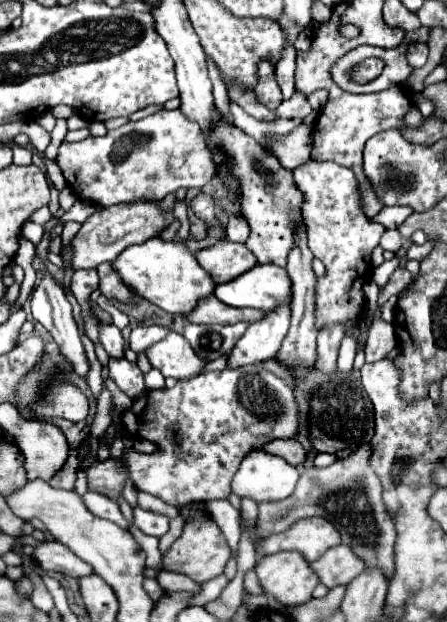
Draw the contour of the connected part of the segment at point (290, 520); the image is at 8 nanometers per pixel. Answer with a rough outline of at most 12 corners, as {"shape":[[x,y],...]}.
{"shape":[[373,445],[307,469],[295,493],[259,505],[257,535],[311,515],[393,575],[395,527]]}

